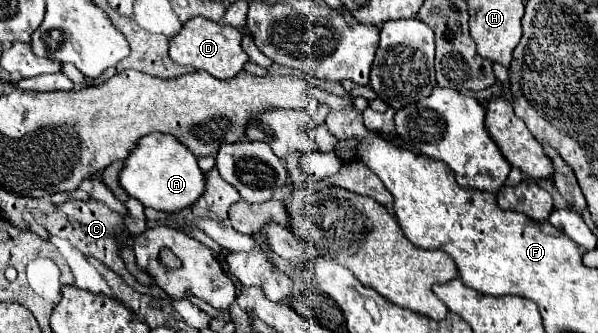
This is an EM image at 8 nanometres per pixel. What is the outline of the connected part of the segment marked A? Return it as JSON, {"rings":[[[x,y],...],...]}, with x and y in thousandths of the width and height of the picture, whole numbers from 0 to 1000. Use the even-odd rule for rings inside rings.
{"rings":[[[247,402],[211,474],[201,517],[201,553],[214,577],[214,589],[231,595],[241,619],[298,637],[321,619],[341,583],[344,529],[331,505],[328,468],[318,462],[318,450],[304,426],[294,426],[294,414],[288,414],[284,402]]]}

